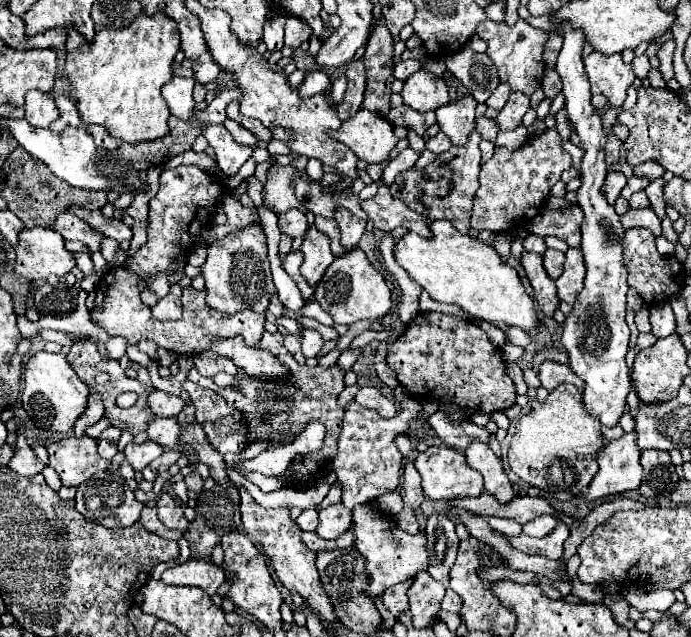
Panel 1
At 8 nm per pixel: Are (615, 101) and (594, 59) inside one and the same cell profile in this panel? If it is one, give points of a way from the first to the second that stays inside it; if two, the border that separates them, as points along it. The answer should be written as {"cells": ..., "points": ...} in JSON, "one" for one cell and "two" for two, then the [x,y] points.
{"cells":"one","points":[[612,79]]}

